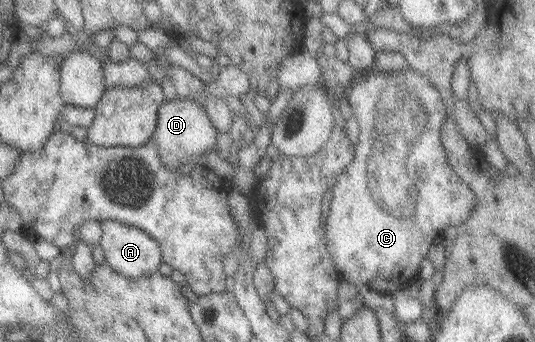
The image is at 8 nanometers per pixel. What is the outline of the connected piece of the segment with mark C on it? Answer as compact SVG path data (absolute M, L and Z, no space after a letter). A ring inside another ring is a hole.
M404 69L403 71L372 72L356 75L354 82L342 93L345 95L350 105L352 116L356 119L358 135L355 137L357 143L354 145L354 152L351 161L343 168L340 175L337 175L335 184L331 187L332 195L329 211L325 216L325 225L322 225L327 252L335 268L342 279L355 286L364 285L369 292L378 292L380 295L387 296L392 292L404 288L413 279L419 269L421 260L427 257L428 249L432 241L444 231L446 227L455 227L463 224L473 208L475 208L475 197L467 189L467 185L458 179L446 161L446 153L440 142L440 129L447 117L444 103L441 101L438 91L432 86L431 80L413 70Z

